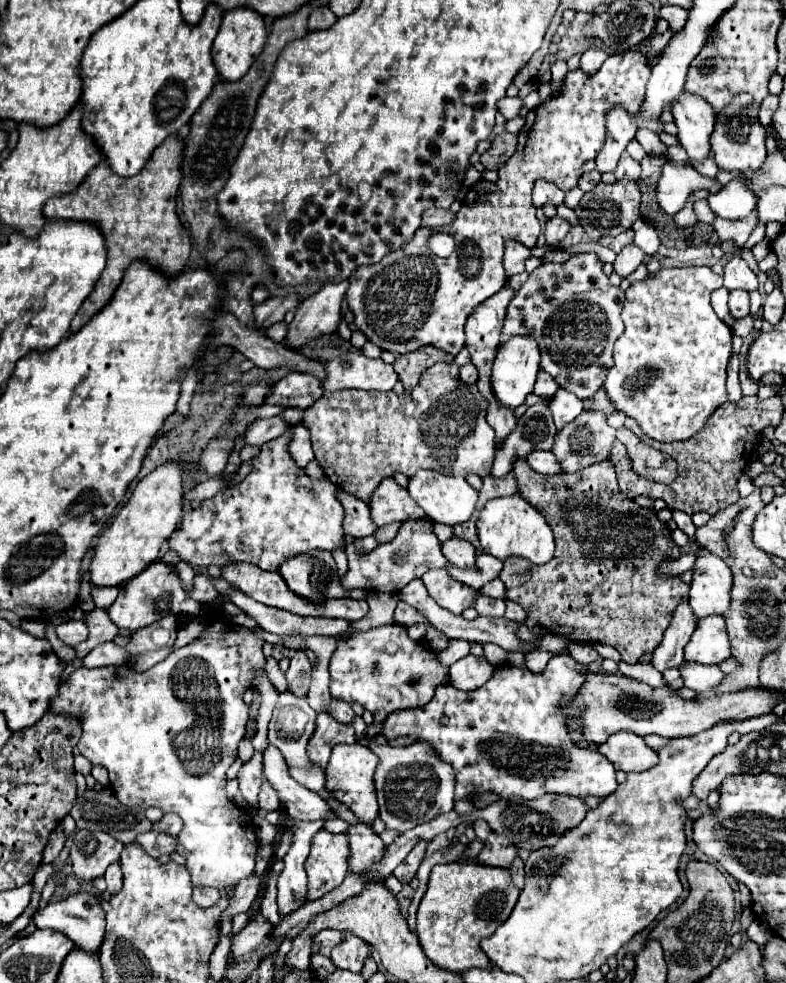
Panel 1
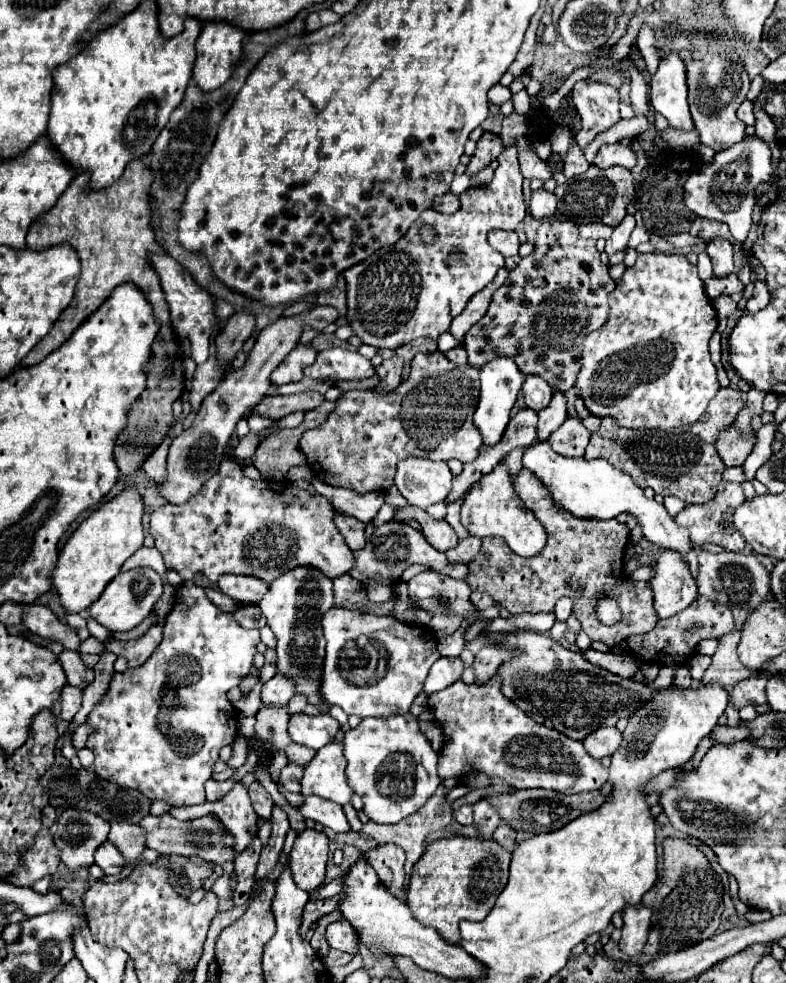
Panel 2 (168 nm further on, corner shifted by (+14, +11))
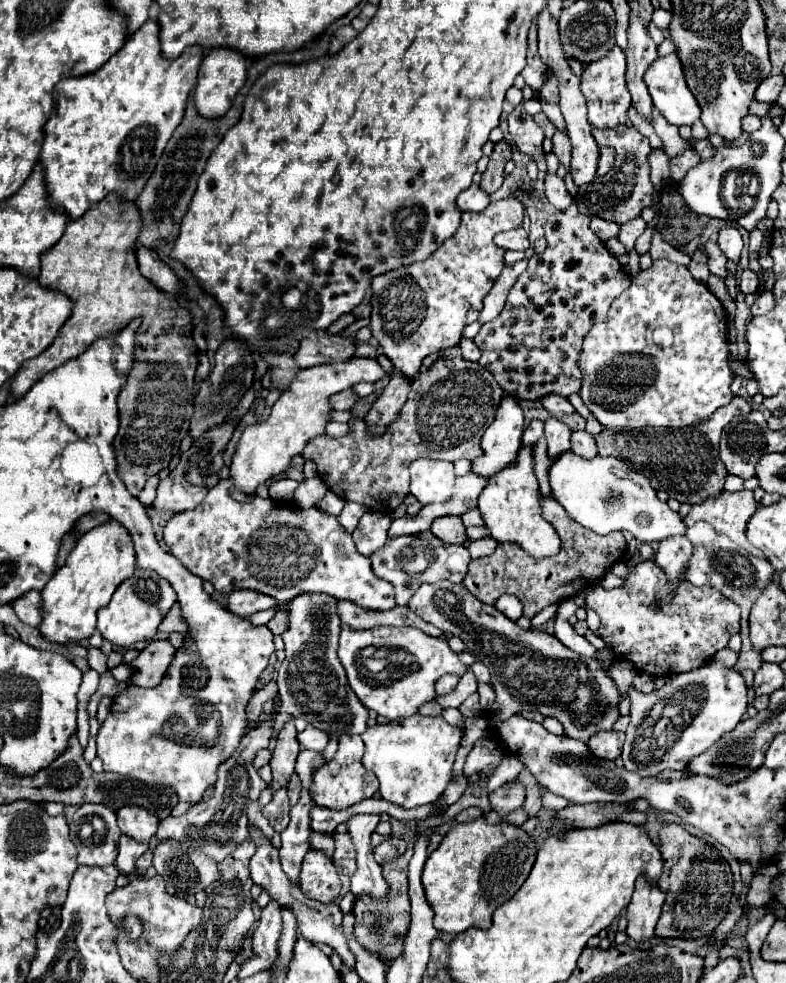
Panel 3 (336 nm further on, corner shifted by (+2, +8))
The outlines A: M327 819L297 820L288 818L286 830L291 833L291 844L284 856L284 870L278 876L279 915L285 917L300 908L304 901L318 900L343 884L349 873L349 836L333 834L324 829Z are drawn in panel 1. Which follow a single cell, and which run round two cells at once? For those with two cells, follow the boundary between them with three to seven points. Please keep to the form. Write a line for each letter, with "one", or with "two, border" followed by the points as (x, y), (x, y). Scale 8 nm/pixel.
A: two, border (322, 826), (311, 838), (309, 851), (304, 862), (306, 874), (305, 900)

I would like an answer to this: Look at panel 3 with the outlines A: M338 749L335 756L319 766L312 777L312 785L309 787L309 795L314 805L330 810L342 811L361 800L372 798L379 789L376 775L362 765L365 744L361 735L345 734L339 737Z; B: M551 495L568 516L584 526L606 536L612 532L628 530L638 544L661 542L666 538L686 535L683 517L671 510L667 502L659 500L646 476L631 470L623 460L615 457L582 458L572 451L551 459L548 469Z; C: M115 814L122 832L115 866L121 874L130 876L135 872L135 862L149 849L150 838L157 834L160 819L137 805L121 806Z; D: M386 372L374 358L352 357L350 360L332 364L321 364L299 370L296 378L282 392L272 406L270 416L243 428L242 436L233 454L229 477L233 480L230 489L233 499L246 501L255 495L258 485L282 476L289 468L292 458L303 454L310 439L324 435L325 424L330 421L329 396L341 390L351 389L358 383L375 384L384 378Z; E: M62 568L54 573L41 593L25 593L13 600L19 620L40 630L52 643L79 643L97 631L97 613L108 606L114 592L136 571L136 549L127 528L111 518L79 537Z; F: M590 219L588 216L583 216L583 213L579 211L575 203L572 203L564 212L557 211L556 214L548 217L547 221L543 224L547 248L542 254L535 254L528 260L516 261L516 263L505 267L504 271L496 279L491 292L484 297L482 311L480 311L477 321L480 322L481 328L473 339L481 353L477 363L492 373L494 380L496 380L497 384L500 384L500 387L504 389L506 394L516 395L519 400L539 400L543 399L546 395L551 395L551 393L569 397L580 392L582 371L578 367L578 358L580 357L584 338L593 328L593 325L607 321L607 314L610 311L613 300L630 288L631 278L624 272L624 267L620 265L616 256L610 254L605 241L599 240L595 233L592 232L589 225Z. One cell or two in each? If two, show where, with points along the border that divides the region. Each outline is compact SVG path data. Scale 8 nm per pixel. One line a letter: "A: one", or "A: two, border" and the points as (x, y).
A: one
B: one
C: two, border (122, 835), (131, 836), (139, 842), (147, 844)
D: one
E: two, border (41, 593), (40, 602), (43, 614), (39, 627)
F: two, border (527, 260), (524, 271), (511, 286), (499, 314), (481, 325)

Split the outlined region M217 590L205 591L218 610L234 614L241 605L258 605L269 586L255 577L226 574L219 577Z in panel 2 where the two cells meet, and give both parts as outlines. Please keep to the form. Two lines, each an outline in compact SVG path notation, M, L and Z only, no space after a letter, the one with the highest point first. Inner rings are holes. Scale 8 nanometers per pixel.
M226 574L217 581L218 590L241 605L258 605L269 586L255 577Z
M206 588L205 591L220 611L234 614L240 607L236 601L228 596L224 596L224 593L220 592L218 589L213 590L212 588Z

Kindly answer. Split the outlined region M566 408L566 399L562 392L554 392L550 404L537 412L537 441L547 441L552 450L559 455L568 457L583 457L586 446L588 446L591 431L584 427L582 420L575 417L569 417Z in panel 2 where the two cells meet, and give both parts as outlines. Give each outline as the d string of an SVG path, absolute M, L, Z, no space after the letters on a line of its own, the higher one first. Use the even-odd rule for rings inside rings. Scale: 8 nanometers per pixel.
M554 392L550 404L537 412L537 441L548 441L553 431L556 431L566 418L568 413L566 399L562 392Z
M568 416L566 421L551 433L547 442L559 455L583 457L590 437L591 431L584 427L581 419Z

